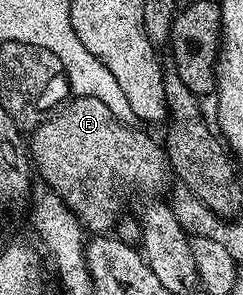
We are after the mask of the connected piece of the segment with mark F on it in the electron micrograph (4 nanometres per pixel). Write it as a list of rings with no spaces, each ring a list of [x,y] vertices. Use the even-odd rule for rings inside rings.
[[[80,95],[64,103],[58,113],[52,114],[30,132],[29,158],[38,178],[40,175],[51,186],[48,188],[62,197],[67,208],[78,217],[88,232],[107,233],[114,228],[121,216],[120,187],[131,186],[135,191],[159,191],[173,179],[164,148],[158,142],[155,144],[153,136],[131,126],[135,125],[118,119],[113,109],[105,106],[105,101]]]

